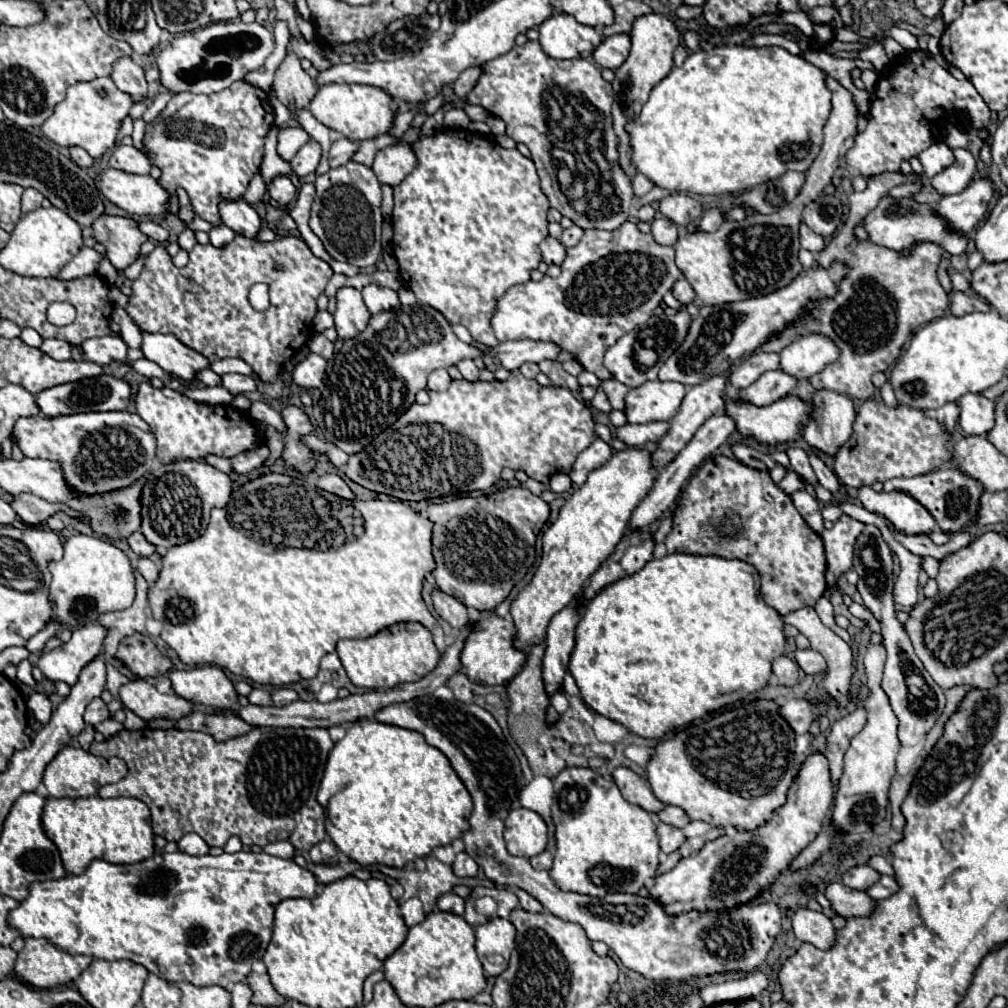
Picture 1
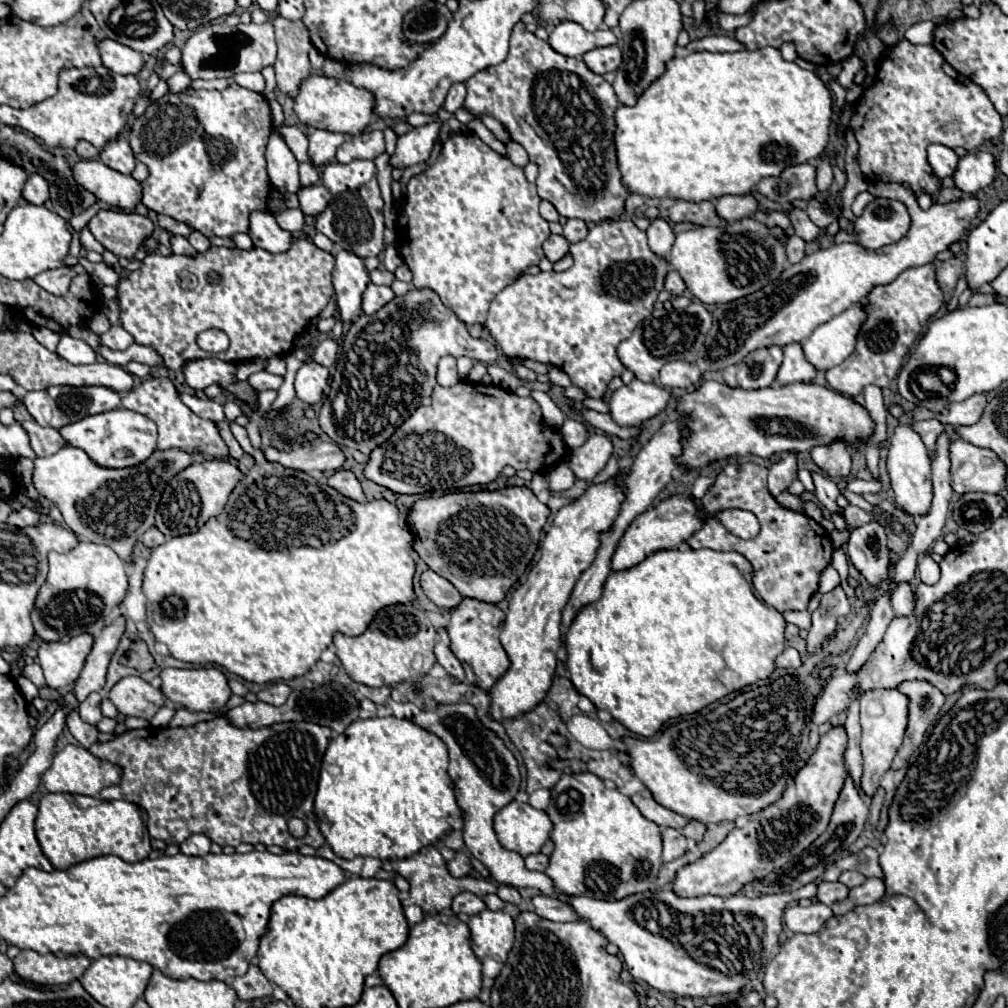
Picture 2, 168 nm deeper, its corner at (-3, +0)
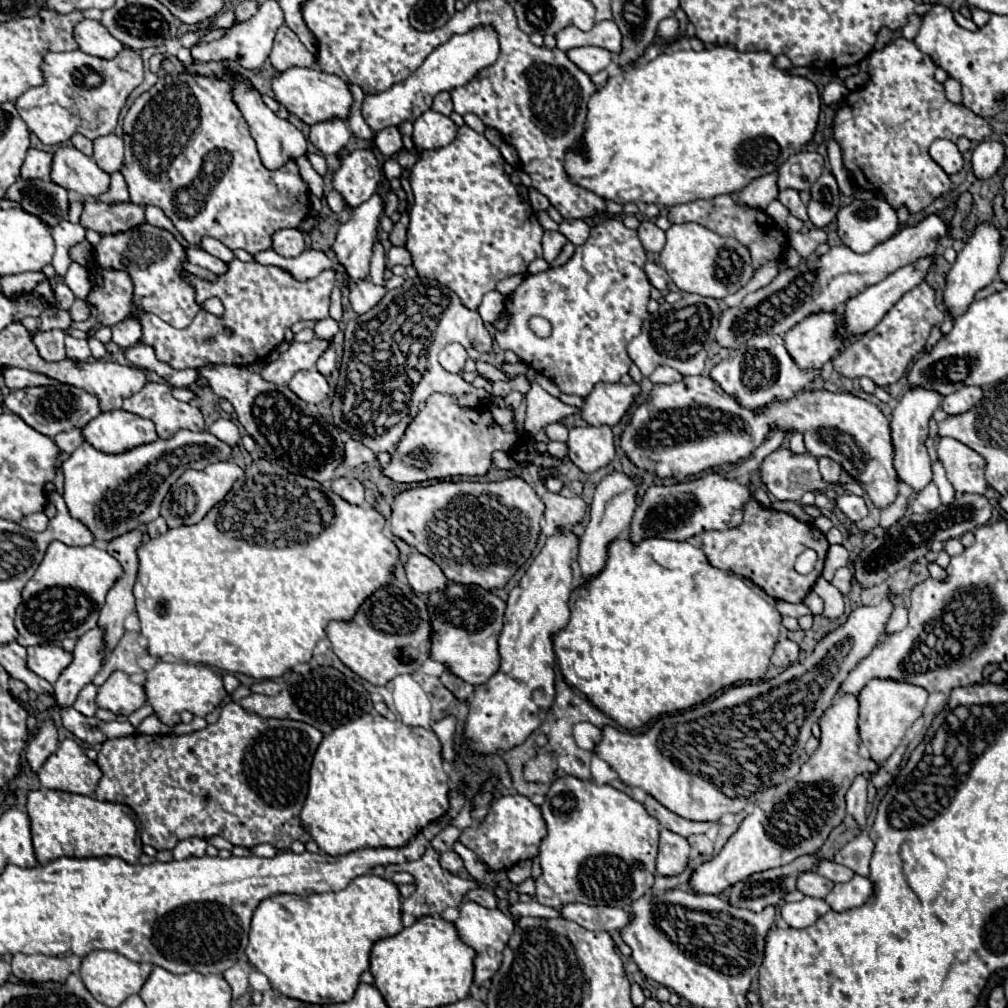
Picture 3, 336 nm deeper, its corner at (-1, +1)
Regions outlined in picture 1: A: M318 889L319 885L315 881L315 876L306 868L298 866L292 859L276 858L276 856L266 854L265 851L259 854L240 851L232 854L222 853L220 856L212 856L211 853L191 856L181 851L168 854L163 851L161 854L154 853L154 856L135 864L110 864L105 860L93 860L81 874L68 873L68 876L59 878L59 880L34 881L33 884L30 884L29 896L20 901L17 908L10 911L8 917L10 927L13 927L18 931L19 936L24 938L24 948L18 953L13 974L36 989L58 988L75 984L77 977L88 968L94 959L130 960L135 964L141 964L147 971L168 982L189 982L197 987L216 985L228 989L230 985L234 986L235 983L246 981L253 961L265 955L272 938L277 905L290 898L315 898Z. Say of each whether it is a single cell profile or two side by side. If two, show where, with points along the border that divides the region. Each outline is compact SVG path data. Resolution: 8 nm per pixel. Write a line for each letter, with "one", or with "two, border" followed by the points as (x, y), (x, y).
A: two, border (24, 939), (29, 937), (45, 938), (60, 949), (70, 953), (88, 954), (93, 959)

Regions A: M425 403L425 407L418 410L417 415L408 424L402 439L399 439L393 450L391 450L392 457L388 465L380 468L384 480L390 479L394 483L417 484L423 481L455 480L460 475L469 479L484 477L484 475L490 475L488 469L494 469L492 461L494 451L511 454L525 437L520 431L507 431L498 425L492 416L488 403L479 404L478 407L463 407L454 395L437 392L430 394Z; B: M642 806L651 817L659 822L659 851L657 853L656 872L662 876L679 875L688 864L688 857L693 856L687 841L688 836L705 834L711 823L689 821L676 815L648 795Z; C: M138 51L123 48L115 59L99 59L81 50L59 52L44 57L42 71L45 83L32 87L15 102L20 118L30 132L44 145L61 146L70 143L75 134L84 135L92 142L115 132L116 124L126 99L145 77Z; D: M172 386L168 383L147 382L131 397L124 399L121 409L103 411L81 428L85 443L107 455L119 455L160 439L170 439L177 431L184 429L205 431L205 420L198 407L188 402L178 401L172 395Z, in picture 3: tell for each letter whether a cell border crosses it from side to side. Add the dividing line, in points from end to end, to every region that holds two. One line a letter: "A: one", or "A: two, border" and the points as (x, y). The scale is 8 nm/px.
A: one
B: two, border (660, 827), (668, 828), (686, 838)
C: one
D: two, border (121, 408), (147, 418), (154, 425), (155, 433), (158, 437)

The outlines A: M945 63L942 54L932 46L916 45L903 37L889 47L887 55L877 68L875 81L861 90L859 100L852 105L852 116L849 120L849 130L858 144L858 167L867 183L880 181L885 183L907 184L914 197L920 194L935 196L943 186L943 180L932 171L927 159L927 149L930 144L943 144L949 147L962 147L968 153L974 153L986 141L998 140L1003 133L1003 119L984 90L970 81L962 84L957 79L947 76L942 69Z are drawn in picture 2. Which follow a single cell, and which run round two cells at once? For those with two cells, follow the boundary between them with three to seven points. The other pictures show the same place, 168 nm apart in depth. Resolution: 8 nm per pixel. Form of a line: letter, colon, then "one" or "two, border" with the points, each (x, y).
A: one

